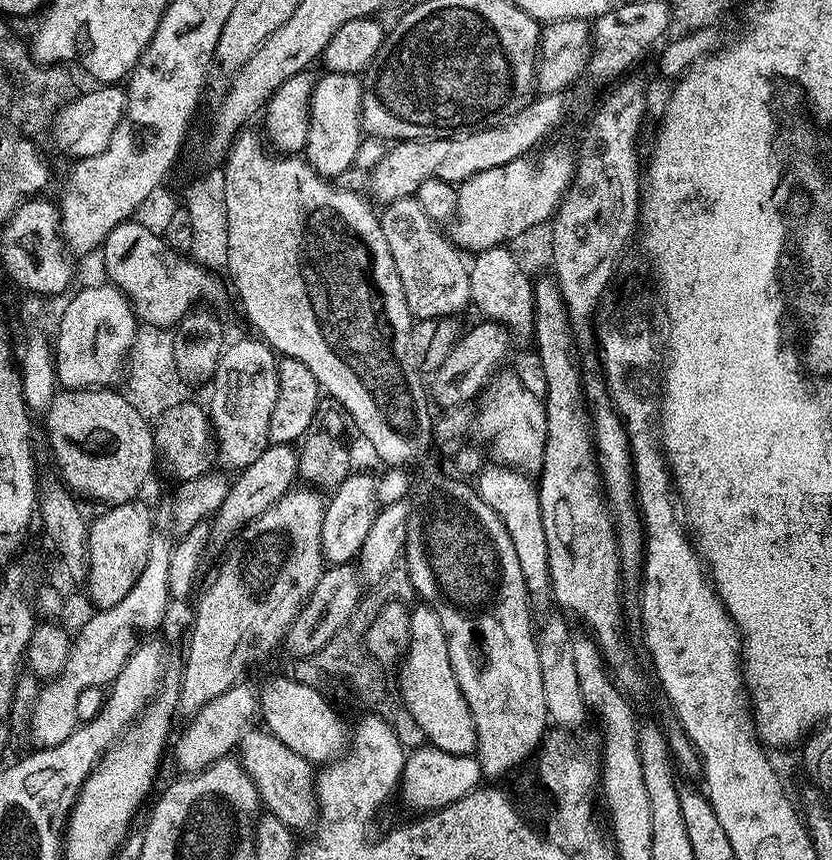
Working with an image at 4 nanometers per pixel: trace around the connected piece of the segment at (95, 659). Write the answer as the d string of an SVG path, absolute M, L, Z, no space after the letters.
M160 534L153 535L150 542L150 555L146 557L146 567L138 574L138 582L122 602L115 606L93 611L92 617L75 633L70 658L66 658L66 666L58 673L55 680L47 681L38 693L38 702L34 702L34 714L30 737L36 748L58 746L58 742L66 742L70 734L81 725L78 718L78 694L89 686L104 688L118 678L122 666L134 654L137 644L147 637L164 620L170 603L170 554L173 541Z

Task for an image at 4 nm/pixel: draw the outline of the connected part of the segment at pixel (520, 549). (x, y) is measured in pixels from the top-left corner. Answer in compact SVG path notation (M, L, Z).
M490 464L478 472L474 487L482 500L501 516L507 533L510 534L510 540L514 543L515 554L518 555L529 597L533 601L544 598L546 600L551 589L552 562L550 562L548 536L544 526L544 507L540 503L537 485L529 475L519 469Z

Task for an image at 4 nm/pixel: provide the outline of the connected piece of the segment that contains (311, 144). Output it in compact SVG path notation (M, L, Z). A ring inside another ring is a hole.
M350 72L323 73L324 77L317 79L312 86L312 97L310 98L310 124L308 126L308 137L304 143L303 155L308 165L320 176L335 178L342 174L342 170L353 167L356 163L358 146L362 139L362 101L364 90L359 75Z

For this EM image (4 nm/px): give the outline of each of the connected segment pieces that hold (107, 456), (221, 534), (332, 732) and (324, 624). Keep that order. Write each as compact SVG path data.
M78 388L60 390L52 399L52 405L43 413L44 428L48 431L46 444L51 449L51 459L60 467L60 480L73 493L101 500L101 505L125 504L137 499L140 487L152 472L152 463L157 463L156 443L152 437L153 425L144 421L144 416L123 391L106 388Z
M269 444L250 466L239 469L238 475L232 480L232 489L226 494L222 506L211 517L210 532L220 546L227 545L234 534L245 528L251 520L256 520L276 500L282 499L292 491L298 480L299 451L291 444Z
M276 676L270 679L260 692L260 718L264 720L265 729L278 738L280 742L288 746L296 754L301 754L315 765L335 763L346 753L350 746L350 728L348 728L341 716L333 706L324 698L323 691L317 687L300 684L291 676Z
M334 564L325 567L322 578L318 578L318 586L314 586L310 598L304 603L294 622L288 626L288 633L284 635L282 641L283 647L285 649L288 647L292 658L314 655L345 625L354 608L358 606L361 595L361 575L352 564Z

